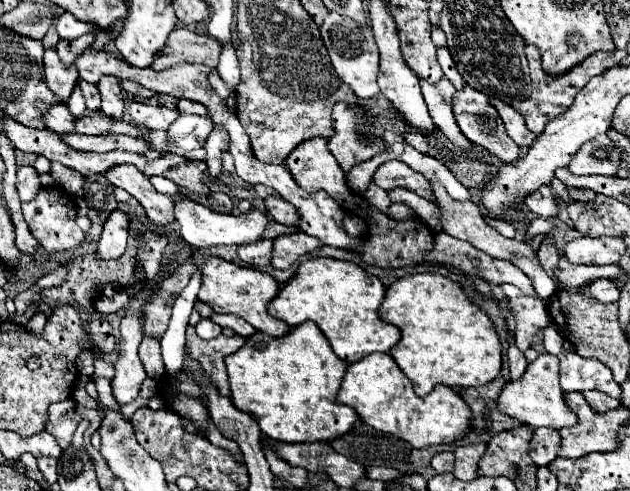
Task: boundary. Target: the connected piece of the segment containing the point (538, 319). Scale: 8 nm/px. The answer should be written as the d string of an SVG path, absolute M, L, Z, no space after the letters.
M505 283L503 293L509 299L511 313L515 317L515 339L517 347L521 351L527 351L531 347L531 339L537 335L537 331L543 331L549 327L549 313L545 303L539 297L529 297L515 285Z

